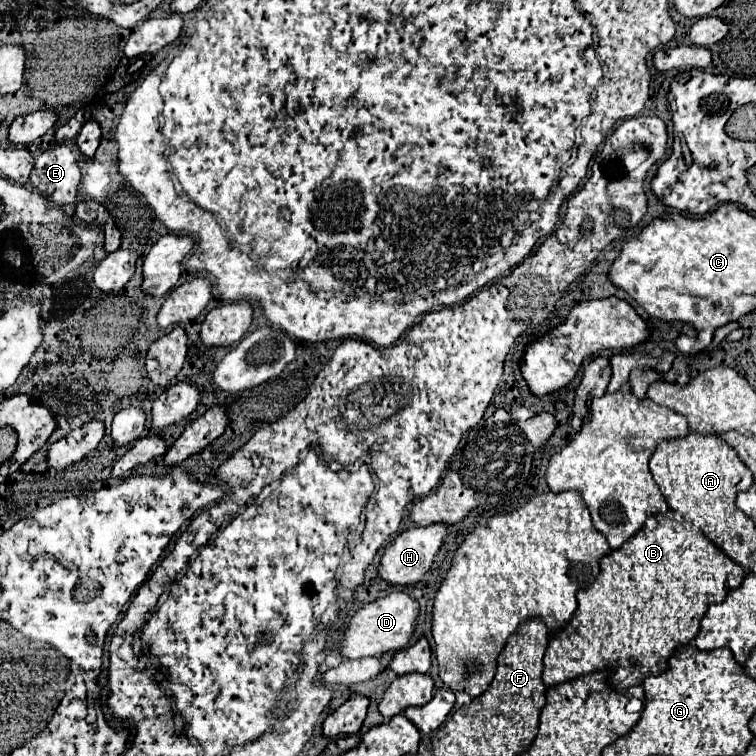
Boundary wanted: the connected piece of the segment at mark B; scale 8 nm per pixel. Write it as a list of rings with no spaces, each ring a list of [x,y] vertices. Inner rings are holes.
[[[667,510],[665,514],[657,514],[657,516],[647,518],[645,526],[633,538],[629,538],[621,548],[617,548],[611,554],[607,554],[605,558],[601,558],[601,572],[599,572],[599,576],[595,578],[595,582],[587,590],[581,590],[577,594],[577,604],[579,606],[577,606],[573,618],[569,620],[565,630],[561,630],[557,636],[551,636],[549,646],[545,650],[545,658],[543,658],[543,664],[545,664],[543,684],[545,684],[545,688],[549,690],[551,686],[557,686],[557,684],[563,684],[563,682],[571,682],[571,680],[577,680],[579,676],[593,674],[593,672],[603,672],[603,670],[607,670],[607,686],[613,688],[613,690],[621,690],[623,692],[623,690],[629,690],[633,686],[641,686],[645,676],[649,676],[649,674],[657,676],[657,674],[667,670],[671,654],[675,654],[677,648],[687,646],[697,636],[699,622],[705,616],[707,608],[711,604],[715,604],[715,602],[721,602],[731,590],[739,588],[741,582],[745,580],[745,576],[747,576],[747,572],[739,564],[735,564],[731,558],[727,558],[727,554],[721,548],[717,548],[713,542],[709,542],[709,538],[699,528],[695,528],[691,522],[687,522],[681,514],[677,514],[673,510]]]

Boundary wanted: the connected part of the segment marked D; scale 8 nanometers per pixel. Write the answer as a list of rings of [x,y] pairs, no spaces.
[[[391,592],[367,606],[363,606],[349,622],[347,632],[341,636],[341,654],[343,658],[365,658],[365,656],[381,656],[385,652],[403,650],[415,630],[415,622],[419,616],[419,602],[411,598],[407,592]]]

